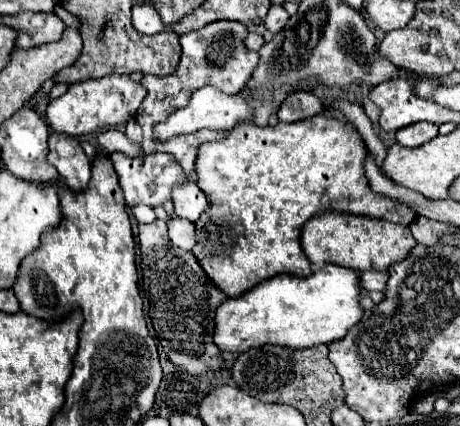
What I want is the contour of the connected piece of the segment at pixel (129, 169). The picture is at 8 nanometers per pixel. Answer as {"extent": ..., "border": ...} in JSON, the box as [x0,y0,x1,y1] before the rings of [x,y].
{"extent":[110,152,188,206],"border":[[[122,152],[110,154],[114,170],[118,174],[118,184],[124,192],[126,206],[146,204],[146,206],[162,206],[166,200],[170,200],[170,190],[174,184],[180,184],[188,180],[188,176],[182,172],[178,162],[174,162],[174,156],[170,154],[146,154],[142,158],[128,158]]]}

